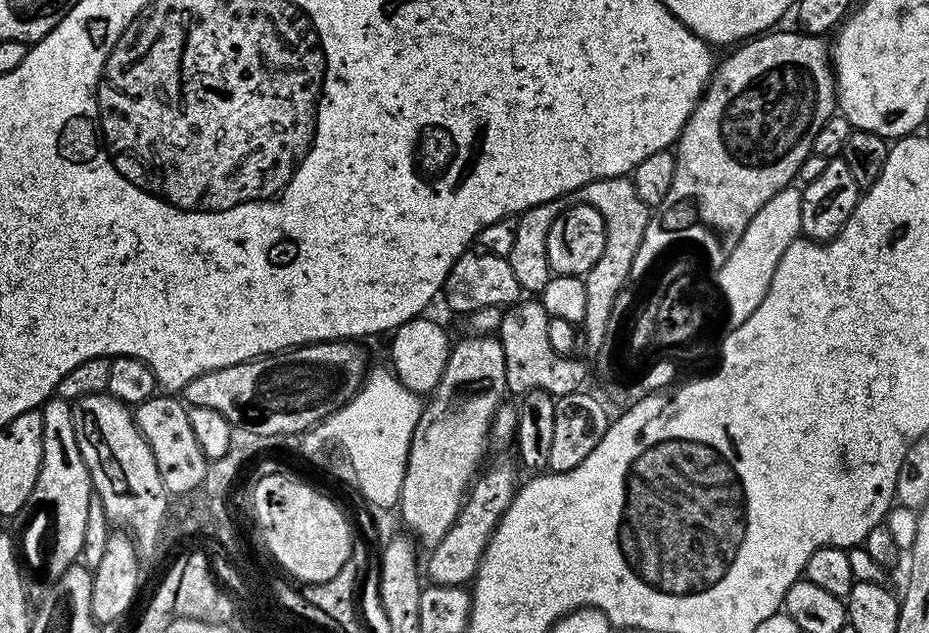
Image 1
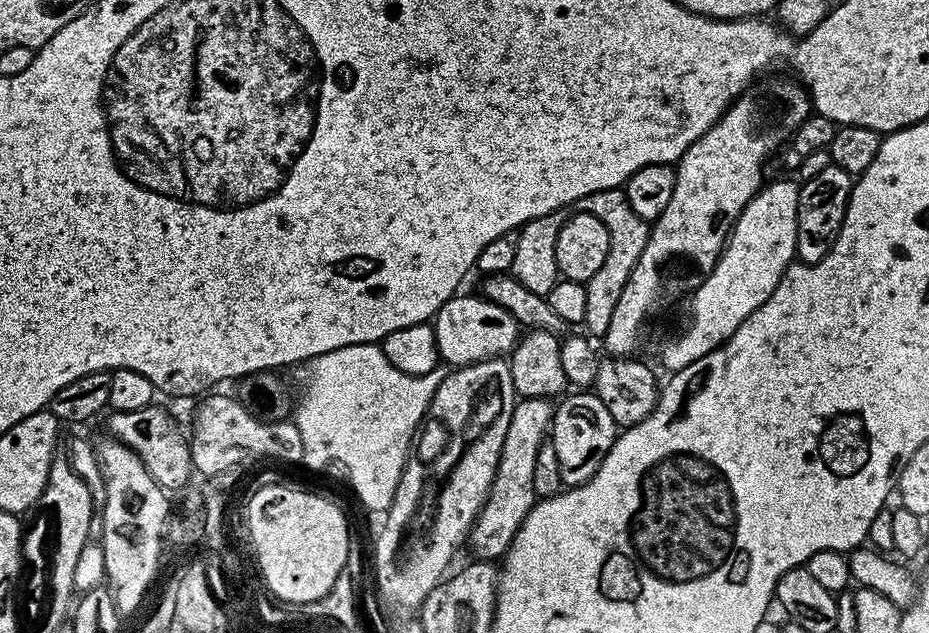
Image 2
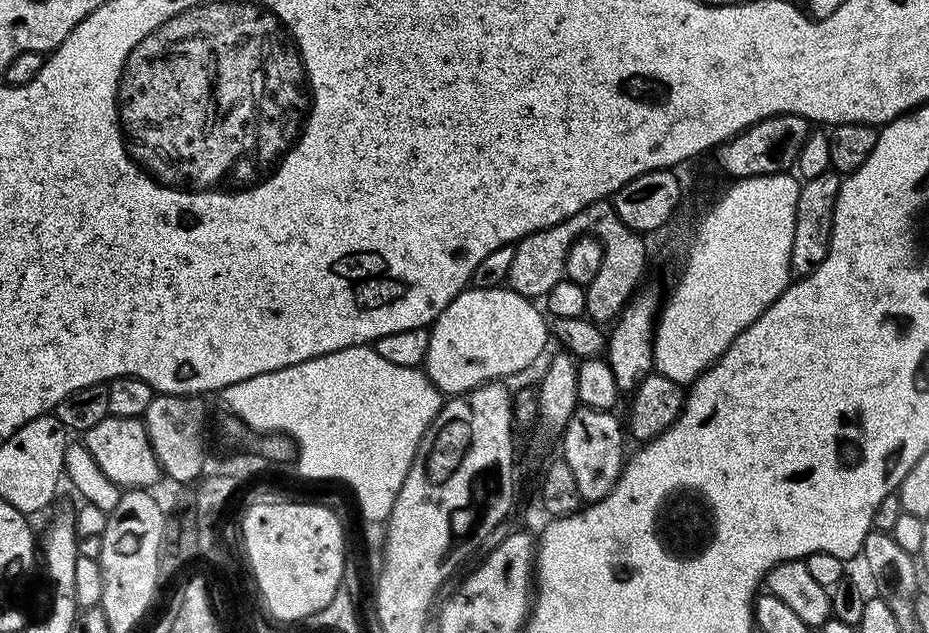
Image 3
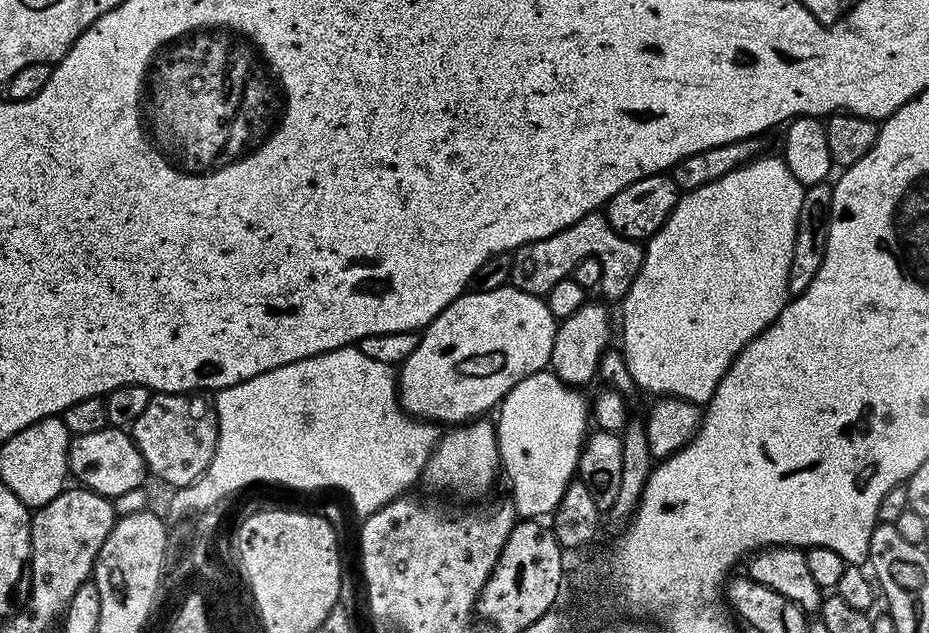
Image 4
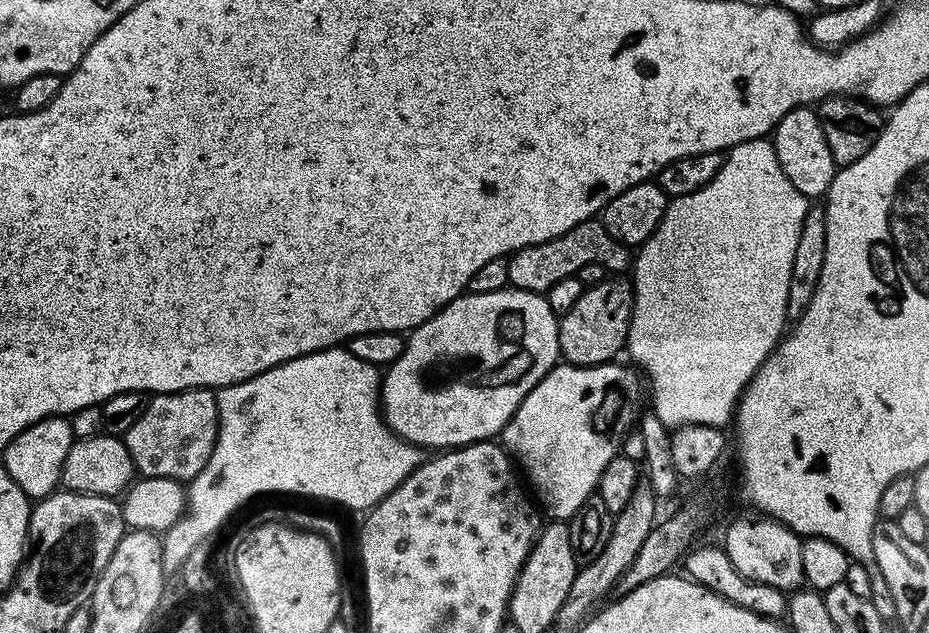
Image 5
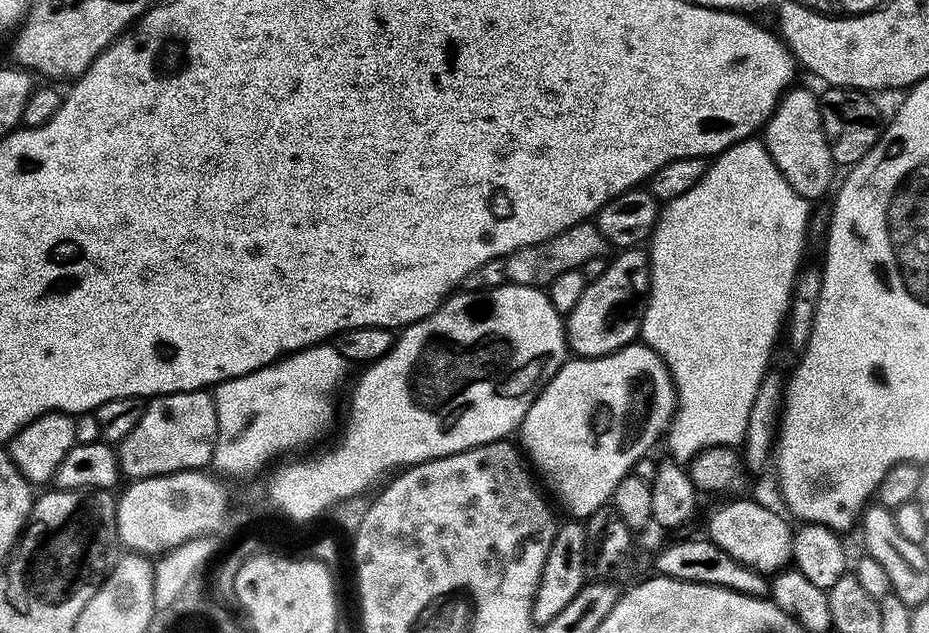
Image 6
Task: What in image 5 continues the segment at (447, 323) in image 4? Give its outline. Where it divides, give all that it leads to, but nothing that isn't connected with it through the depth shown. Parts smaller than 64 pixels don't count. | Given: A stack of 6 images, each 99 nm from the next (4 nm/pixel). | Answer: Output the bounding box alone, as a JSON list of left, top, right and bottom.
[380,286,561,450]

